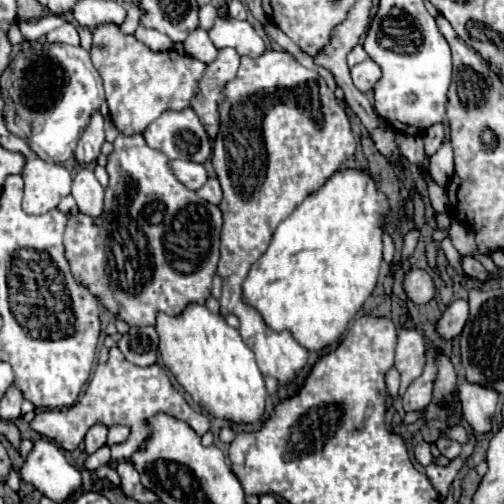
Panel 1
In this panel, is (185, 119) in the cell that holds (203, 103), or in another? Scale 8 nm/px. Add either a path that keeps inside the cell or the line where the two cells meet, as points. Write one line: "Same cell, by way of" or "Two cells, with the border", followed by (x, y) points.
Two cells, with the border (192, 106), (194, 112), (196, 112), (196, 114), (198, 115), (200, 122), (204, 125), (204, 128), (206, 129), (208, 136), (213, 141)

